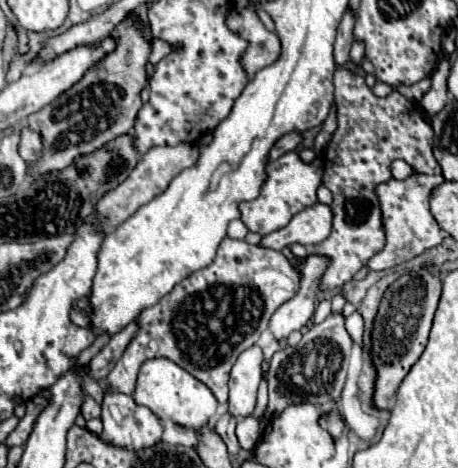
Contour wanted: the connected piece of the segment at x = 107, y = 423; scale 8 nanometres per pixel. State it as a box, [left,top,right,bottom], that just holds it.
[101,390,163,450]

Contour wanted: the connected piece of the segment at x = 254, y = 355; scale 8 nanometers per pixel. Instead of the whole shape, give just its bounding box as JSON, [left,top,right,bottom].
[229,344,263,416]

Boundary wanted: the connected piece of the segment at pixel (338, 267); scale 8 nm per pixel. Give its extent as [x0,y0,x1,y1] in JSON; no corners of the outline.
[313,66,441,290]

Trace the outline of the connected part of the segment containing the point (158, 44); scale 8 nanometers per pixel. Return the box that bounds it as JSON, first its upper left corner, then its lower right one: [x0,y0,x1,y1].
[149,40,169,64]

